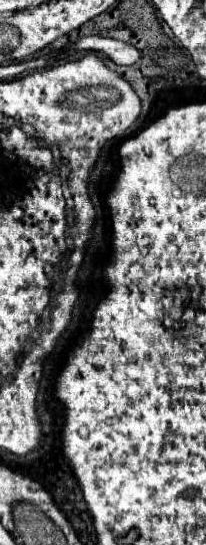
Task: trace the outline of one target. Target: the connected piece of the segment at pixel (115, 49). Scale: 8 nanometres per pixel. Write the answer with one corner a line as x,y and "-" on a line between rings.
98,35
83,37
76,45
78,45
78,51
102,53
116,65
134,65
140,59
140,53
132,45
110,39
110,37
98,37

